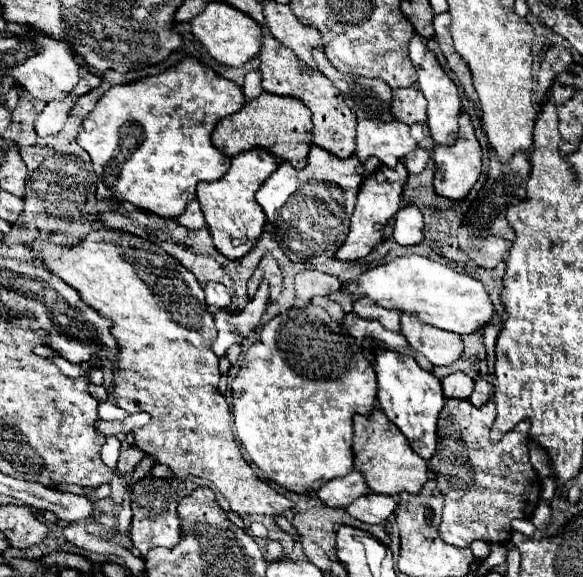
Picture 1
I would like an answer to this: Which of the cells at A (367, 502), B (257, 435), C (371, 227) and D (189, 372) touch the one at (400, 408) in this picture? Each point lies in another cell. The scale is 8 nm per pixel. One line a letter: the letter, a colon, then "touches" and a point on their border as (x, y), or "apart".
A: apart
B: touches (376, 385)
C: apart
D: apart

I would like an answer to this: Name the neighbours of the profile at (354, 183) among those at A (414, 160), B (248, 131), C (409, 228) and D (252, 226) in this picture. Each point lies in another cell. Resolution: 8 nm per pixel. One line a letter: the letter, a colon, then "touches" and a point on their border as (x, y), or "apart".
A: apart
B: touches (296, 167)
C: apart
D: touches (259, 188)

